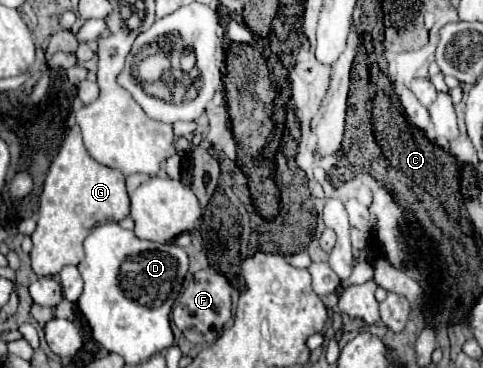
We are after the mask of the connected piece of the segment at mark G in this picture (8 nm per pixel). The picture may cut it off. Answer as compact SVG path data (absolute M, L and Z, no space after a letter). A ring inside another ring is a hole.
M72 127L66 135L64 145L54 157L42 197L36 231L32 233L32 269L38 277L54 277L66 265L78 265L84 257L82 243L88 237L90 229L108 221L122 221L130 215L130 199L124 187L124 175L118 169L110 169L94 161L84 143L78 127Z

